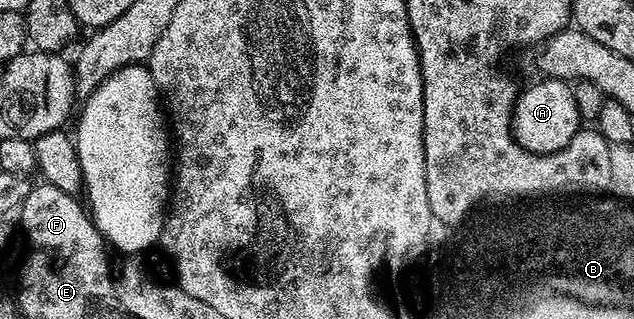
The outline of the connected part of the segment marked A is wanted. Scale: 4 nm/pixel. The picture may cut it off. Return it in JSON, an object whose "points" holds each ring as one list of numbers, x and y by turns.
{"points":[[542,77,540,81,526,90,524,87,517,95,517,105,513,107,513,137,532,154,550,154,562,150,582,129,582,107,568,81,547,77]]}

